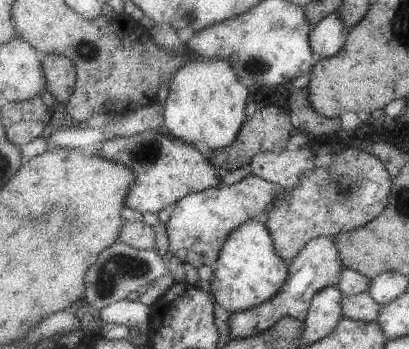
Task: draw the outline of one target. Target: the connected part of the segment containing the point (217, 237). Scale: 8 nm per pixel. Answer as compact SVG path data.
M252 174L232 186L222 185L190 194L171 211L166 230L169 242L168 255L191 263L197 269L213 265L217 262L226 239L240 225L254 219L259 212L267 210L269 213L282 194L283 191L278 186Z

